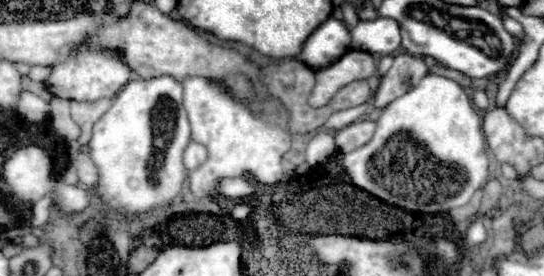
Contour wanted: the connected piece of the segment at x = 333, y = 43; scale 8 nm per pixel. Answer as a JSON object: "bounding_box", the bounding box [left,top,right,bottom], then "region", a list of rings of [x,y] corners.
{"bounding_box":[299,17,351,71],"region":[[[333,17],[321,23],[305,41],[299,59],[313,71],[329,67],[345,51],[351,49],[351,35],[345,25]]]}

